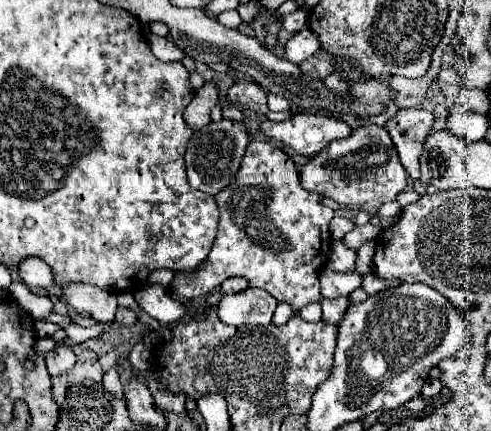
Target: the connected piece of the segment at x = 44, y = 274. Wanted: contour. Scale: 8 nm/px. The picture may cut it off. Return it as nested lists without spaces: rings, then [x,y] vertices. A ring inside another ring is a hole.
[[[36,257],[22,259],[22,261],[18,263],[18,273],[20,273],[20,279],[22,279],[28,287],[38,287],[38,289],[56,287],[54,273],[50,271],[50,265],[44,263],[42,259],[36,259]]]

